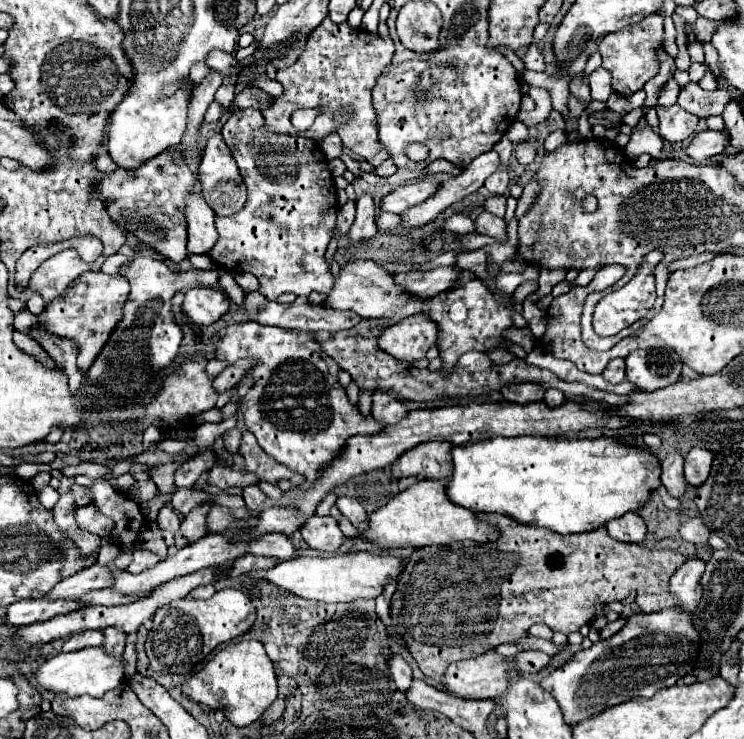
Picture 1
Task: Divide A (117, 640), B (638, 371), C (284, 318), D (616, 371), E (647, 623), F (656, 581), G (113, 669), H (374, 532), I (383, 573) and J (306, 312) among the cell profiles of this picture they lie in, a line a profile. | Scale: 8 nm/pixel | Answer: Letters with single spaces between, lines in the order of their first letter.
A
B
C J
D
E
F
G
H
I

